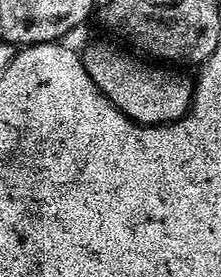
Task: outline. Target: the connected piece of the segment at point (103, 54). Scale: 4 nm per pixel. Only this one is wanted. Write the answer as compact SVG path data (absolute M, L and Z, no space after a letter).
M93 45L83 53L87 71L101 94L130 121L136 121L138 125L146 127L156 127L174 125L188 117L195 100L194 82L188 81L181 74L184 72L174 71L169 67L158 67L133 57L124 57L109 45Z

